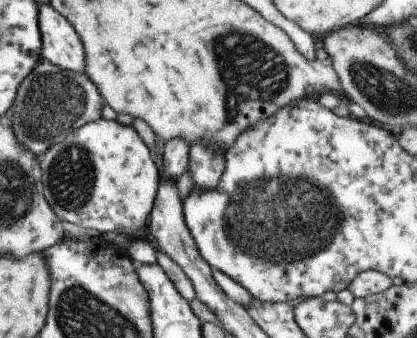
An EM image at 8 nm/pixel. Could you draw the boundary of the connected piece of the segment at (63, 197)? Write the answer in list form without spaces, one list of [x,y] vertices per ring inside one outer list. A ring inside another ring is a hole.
[[[103,118],[69,131],[61,141],[51,145],[41,154],[40,173],[43,197],[60,221],[95,229],[99,234],[121,231],[129,239],[131,234],[146,225],[159,187],[159,172],[153,153],[133,127]]]

